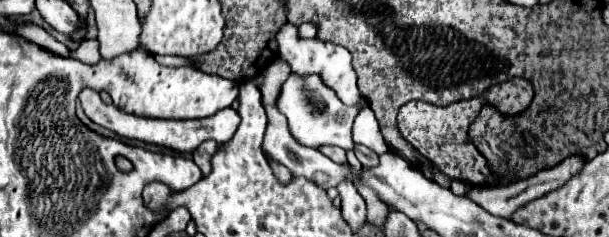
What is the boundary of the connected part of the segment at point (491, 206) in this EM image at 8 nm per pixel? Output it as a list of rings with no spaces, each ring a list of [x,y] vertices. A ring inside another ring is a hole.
[[[571,156],[567,160],[563,160],[561,164],[557,164],[555,168],[547,168],[545,172],[537,172],[535,176],[531,178],[525,178],[525,180],[519,180],[519,182],[511,182],[507,186],[499,186],[499,188],[481,188],[481,186],[471,186],[467,190],[467,198],[471,198],[475,204],[479,204],[481,208],[485,208],[489,214],[495,214],[495,216],[505,216],[509,218],[511,212],[515,212],[519,206],[525,206],[527,202],[531,200],[537,200],[541,196],[545,196],[547,192],[553,192],[557,190],[559,186],[563,186],[571,176],[575,176],[581,166],[585,164],[585,160],[581,160],[581,156]]]

